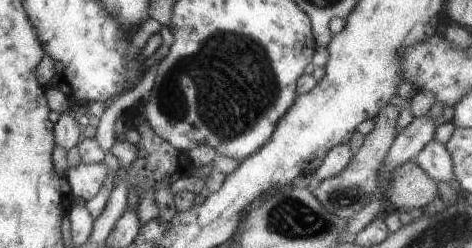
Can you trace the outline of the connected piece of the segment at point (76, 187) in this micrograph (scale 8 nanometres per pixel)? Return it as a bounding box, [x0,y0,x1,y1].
[65,162,108,202]

